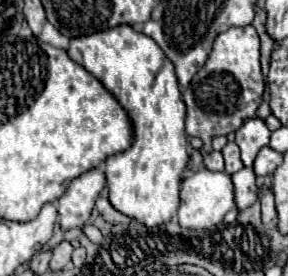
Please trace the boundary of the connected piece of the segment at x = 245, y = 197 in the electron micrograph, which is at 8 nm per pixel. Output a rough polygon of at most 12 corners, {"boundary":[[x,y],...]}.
{"boundary":[[243,167],[231,175],[235,185],[235,203],[239,209],[257,199],[255,173]]}

